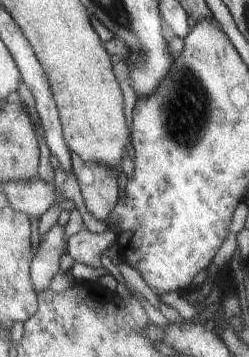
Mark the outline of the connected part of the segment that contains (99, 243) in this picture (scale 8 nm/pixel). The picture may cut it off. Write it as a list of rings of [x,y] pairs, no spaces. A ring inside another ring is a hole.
[[[84,227],[70,239],[69,253],[80,264],[101,268],[103,255],[108,254],[118,240],[119,233],[114,233],[112,229],[101,235]]]

